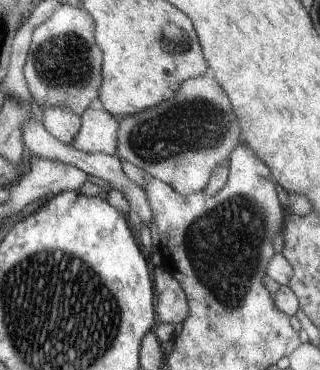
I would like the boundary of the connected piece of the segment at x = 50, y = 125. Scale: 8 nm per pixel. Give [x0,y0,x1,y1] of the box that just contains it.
[42,108,81,146]

